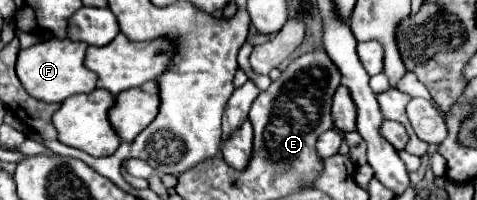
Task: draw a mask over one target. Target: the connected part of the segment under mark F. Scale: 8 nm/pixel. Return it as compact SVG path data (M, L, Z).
M50 38L42 40L30 48L18 52L16 76L20 78L24 90L42 102L64 102L74 94L88 94L96 88L96 76L84 68L84 54L88 44L72 42L68 38Z

